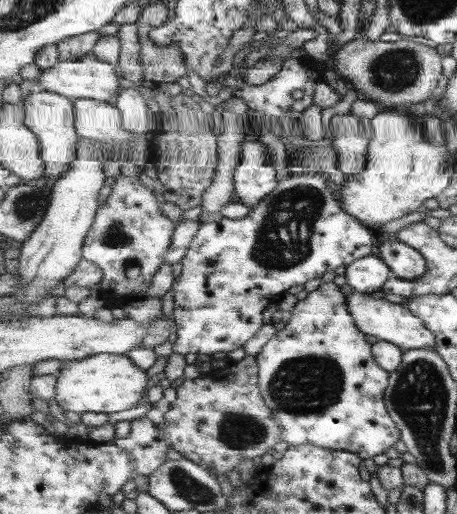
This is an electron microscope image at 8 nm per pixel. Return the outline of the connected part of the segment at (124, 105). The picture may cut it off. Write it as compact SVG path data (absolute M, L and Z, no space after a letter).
M123 89L113 101L113 105L121 111L122 128L131 133L148 134L151 131L151 120L147 114L147 100L139 90Z

